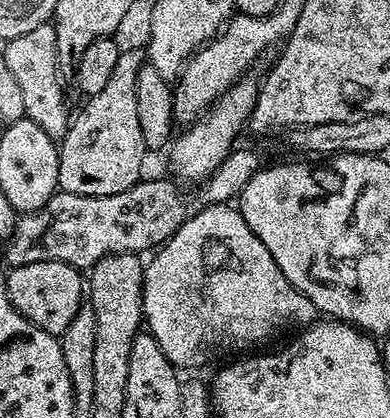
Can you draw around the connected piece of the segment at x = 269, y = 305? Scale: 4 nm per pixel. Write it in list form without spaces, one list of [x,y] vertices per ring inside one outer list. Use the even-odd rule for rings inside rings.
[[[232,205],[202,206],[195,216],[188,218],[170,236],[168,242],[164,243],[156,251],[156,254],[157,258],[151,259],[145,266],[145,283],[143,284],[145,316],[143,322],[147,327],[148,333],[152,334],[154,340],[159,344],[159,348],[163,348],[163,356],[167,356],[167,360],[174,368],[182,368],[181,366],[205,366],[212,358],[219,357],[224,350],[248,351],[245,350],[248,346],[257,346],[260,342],[265,342],[268,338],[275,337],[280,330],[287,329],[292,322],[297,325],[297,328],[304,328],[318,317],[319,311],[311,304],[311,300],[307,300],[307,296],[299,293],[291,284],[291,280],[287,280],[287,276],[283,276],[279,264],[275,264],[275,260],[271,256],[271,252],[267,252],[263,240],[259,240],[259,236],[255,236],[255,232],[251,232],[247,220],[243,220],[240,209],[234,208]]]

